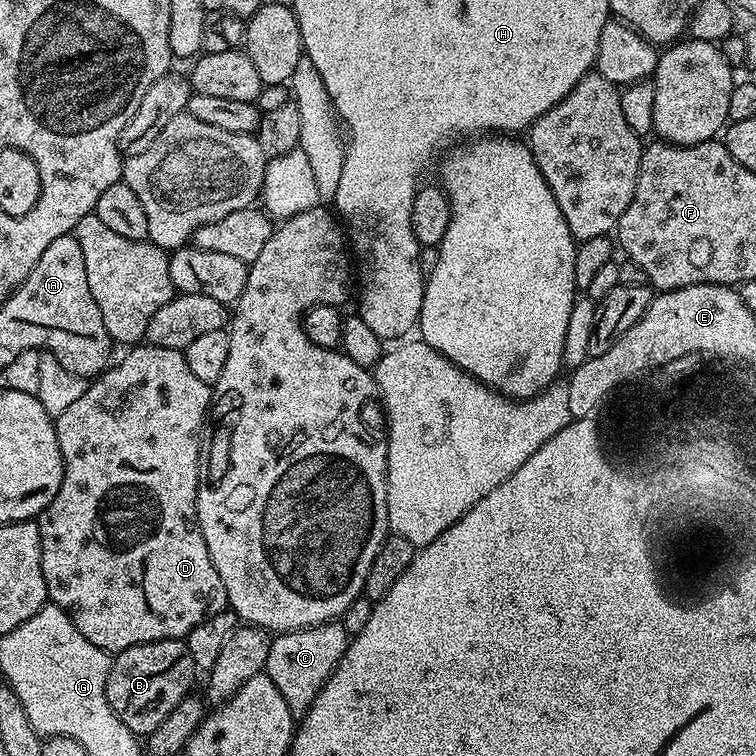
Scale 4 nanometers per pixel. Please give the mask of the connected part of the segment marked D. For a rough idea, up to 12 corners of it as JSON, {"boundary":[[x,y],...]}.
{"boundary":[[144,342],[55,417],[42,578],[109,654],[178,640],[212,388]]}

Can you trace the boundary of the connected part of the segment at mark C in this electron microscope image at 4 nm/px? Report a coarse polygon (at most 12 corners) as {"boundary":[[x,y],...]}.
{"boundary":[[343,623],[271,637],[263,675],[308,711],[348,648]]}

